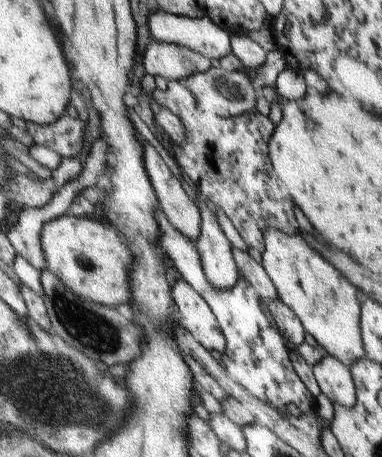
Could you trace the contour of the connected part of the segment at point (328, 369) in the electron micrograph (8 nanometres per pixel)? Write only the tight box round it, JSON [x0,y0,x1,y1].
[313,355,357,408]

